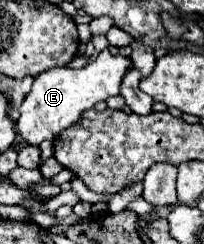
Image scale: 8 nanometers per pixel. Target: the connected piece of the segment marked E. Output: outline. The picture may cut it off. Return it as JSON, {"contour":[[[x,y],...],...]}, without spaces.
{"contour":[[[107,49],[97,55],[95,61],[87,63],[83,69],[53,67],[35,77],[31,93],[21,105],[21,117],[17,121],[17,133],[29,143],[39,145],[45,139],[55,139],[59,131],[77,123],[83,111],[91,109],[97,101],[105,101],[119,95],[119,85],[125,73],[133,67],[133,61],[123,55],[111,55]]]}

